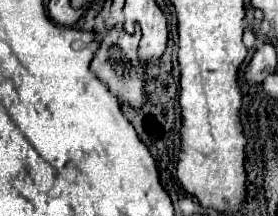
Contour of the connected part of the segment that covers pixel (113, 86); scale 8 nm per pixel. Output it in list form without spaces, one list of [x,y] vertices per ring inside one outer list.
[[[115,26],[105,30],[105,36],[91,60],[91,72],[103,82],[107,84],[109,92],[119,100],[119,104],[129,104],[133,110],[139,110],[147,100],[147,66],[143,64],[141,56],[139,56],[139,38],[141,38],[141,28],[135,28],[135,34],[123,32],[119,34],[119,30]]]

